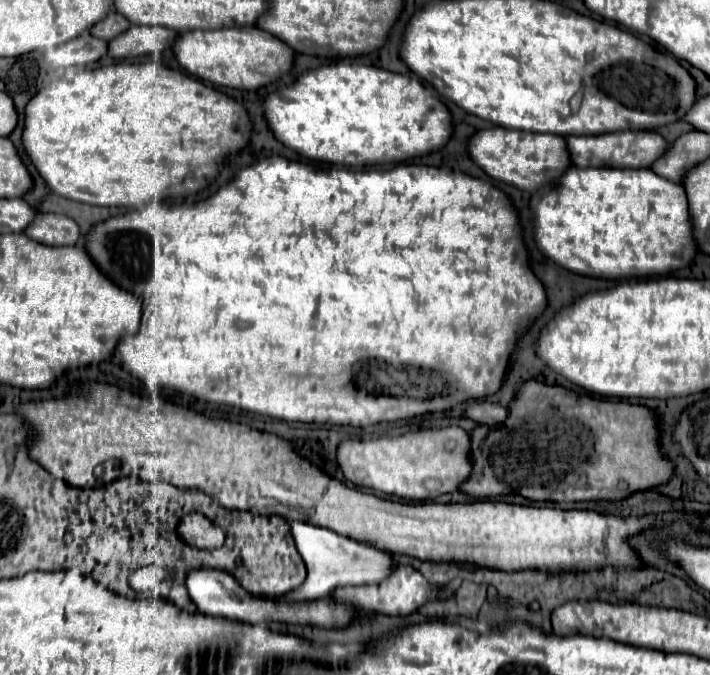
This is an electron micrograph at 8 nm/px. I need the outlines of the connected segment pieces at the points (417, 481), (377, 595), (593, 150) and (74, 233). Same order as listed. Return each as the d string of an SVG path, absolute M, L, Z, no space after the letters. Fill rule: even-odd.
M458 426L418 430L398 438L346 440L338 448L338 464L344 476L360 488L372 488L406 500L434 500L442 494L456 492L472 474L468 458L470 434Z
M398 566L394 570L394 574L380 582L380 592L378 592L378 586L362 586L362 588L354 588L354 586L348 586L348 588L342 588L342 590L336 590L332 592L336 598L344 600L344 602L352 602L360 608L366 608L366 610L376 610L378 614L388 614L388 616L406 616L406 614L412 614L416 612L418 608L422 608L424 604L428 602L436 602L436 600L446 600L450 598L456 590L460 588L460 580L452 580L448 582L446 586L434 586L432 582L428 582L424 576L420 580L420 572L414 570L414 568L406 568L406 566Z
M626 130L600 136L568 136L566 140L570 158L574 166L580 168L650 168L660 156L664 156L664 148L670 146L660 134L640 130Z
M38 212L26 228L26 236L46 246L76 246L80 242L80 226L64 214Z

